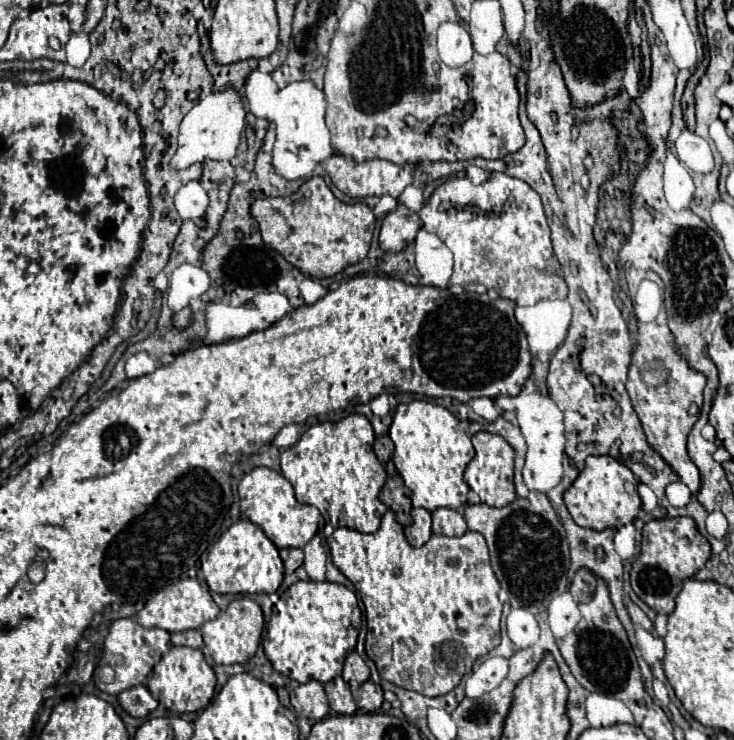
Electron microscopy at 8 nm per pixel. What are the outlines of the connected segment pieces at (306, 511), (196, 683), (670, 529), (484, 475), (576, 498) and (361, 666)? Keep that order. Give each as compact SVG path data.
M255 467L239 483L240 508L255 525L259 525L265 535L275 543L277 549L299 547L303 549L317 533L321 513L313 505L299 503L295 499L291 483L277 471L267 467Z
M171 647L163 659L155 665L147 689L157 697L159 703L163 703L169 711L178 714L189 713L189 711L199 711L209 705L215 693L215 673L207 665L203 653L193 647Z
M665 517L651 519L643 525L641 553L633 561L631 569L631 587L637 597L647 603L655 613L669 615L675 609L675 597L681 591L683 579L693 577L711 557L709 541L697 531L697 525L691 517Z
M479 431L473 437L475 447L475 459L465 469L465 481L467 485L479 495L481 503L487 503L491 507L505 507L511 501L515 501L515 487L513 487L513 447L495 433Z
M587 457L585 467L573 485L565 491L565 505L573 517L573 521L581 527L589 527L595 531L617 529L625 523L631 523L641 509L641 499L637 495L639 479L617 459L613 457Z
M351 651L345 659L345 667L343 667L343 679L345 683L355 691L361 683L369 681L369 667L365 665L365 661L361 659L361 655L357 651Z

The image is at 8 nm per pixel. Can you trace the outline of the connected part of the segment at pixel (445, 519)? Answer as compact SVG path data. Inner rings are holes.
M435 509L433 513L433 533L447 537L461 537L467 531L463 515L455 509Z

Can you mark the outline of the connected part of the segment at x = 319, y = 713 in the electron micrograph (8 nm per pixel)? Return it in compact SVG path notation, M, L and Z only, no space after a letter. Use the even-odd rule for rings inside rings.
M309 681L299 685L290 693L292 707L309 719L323 719L329 713L329 703L325 697L325 689L319 681Z

